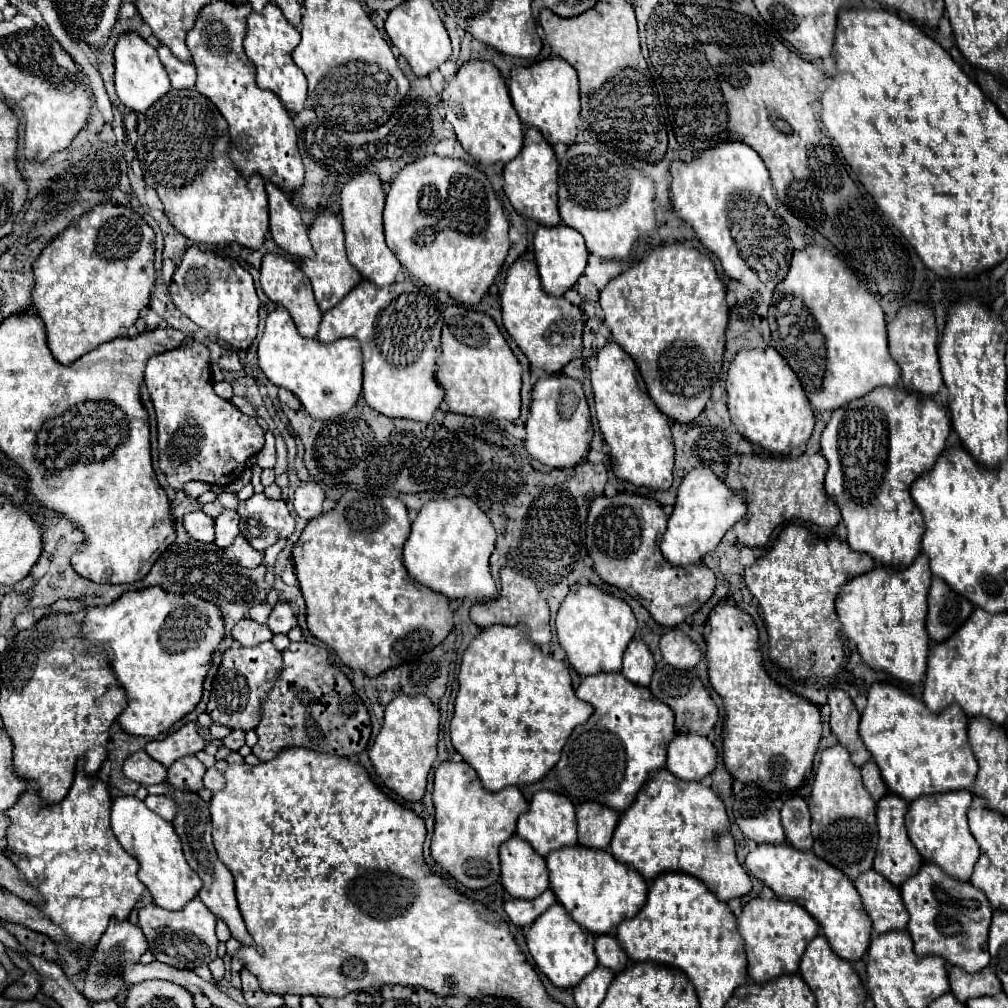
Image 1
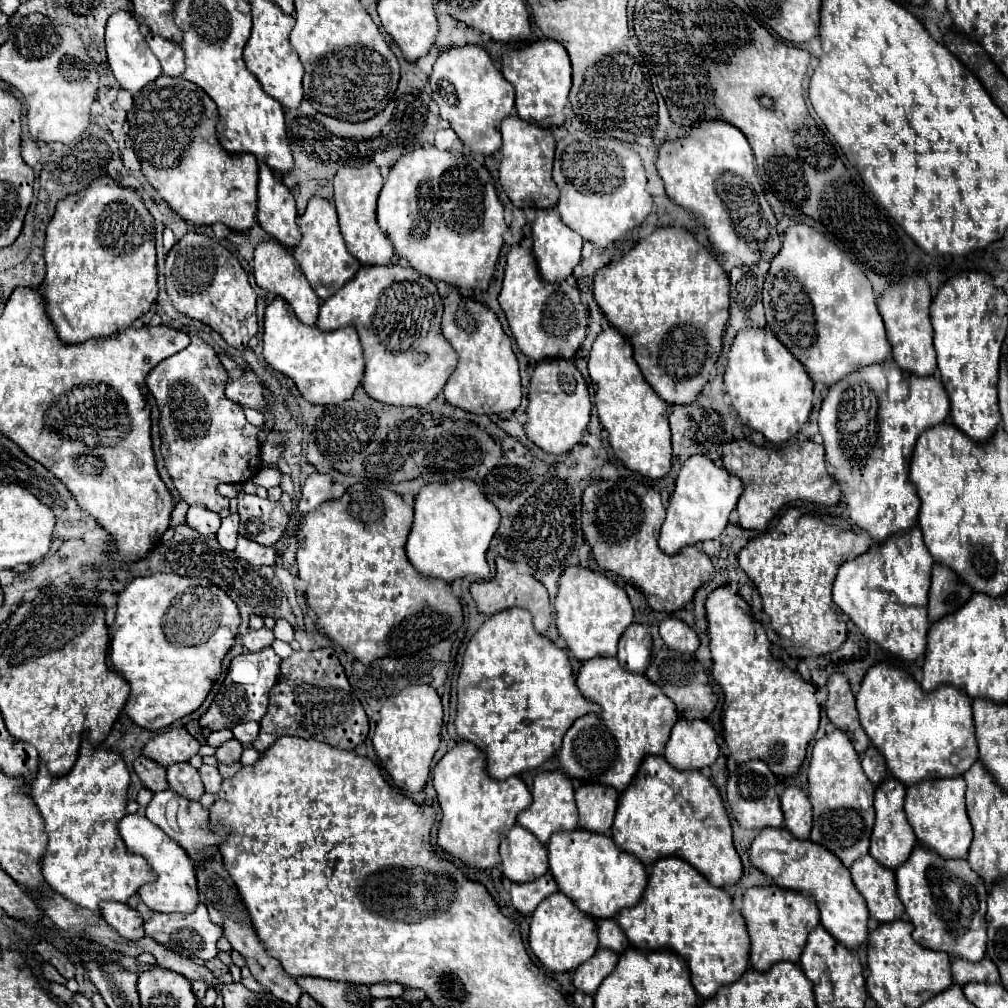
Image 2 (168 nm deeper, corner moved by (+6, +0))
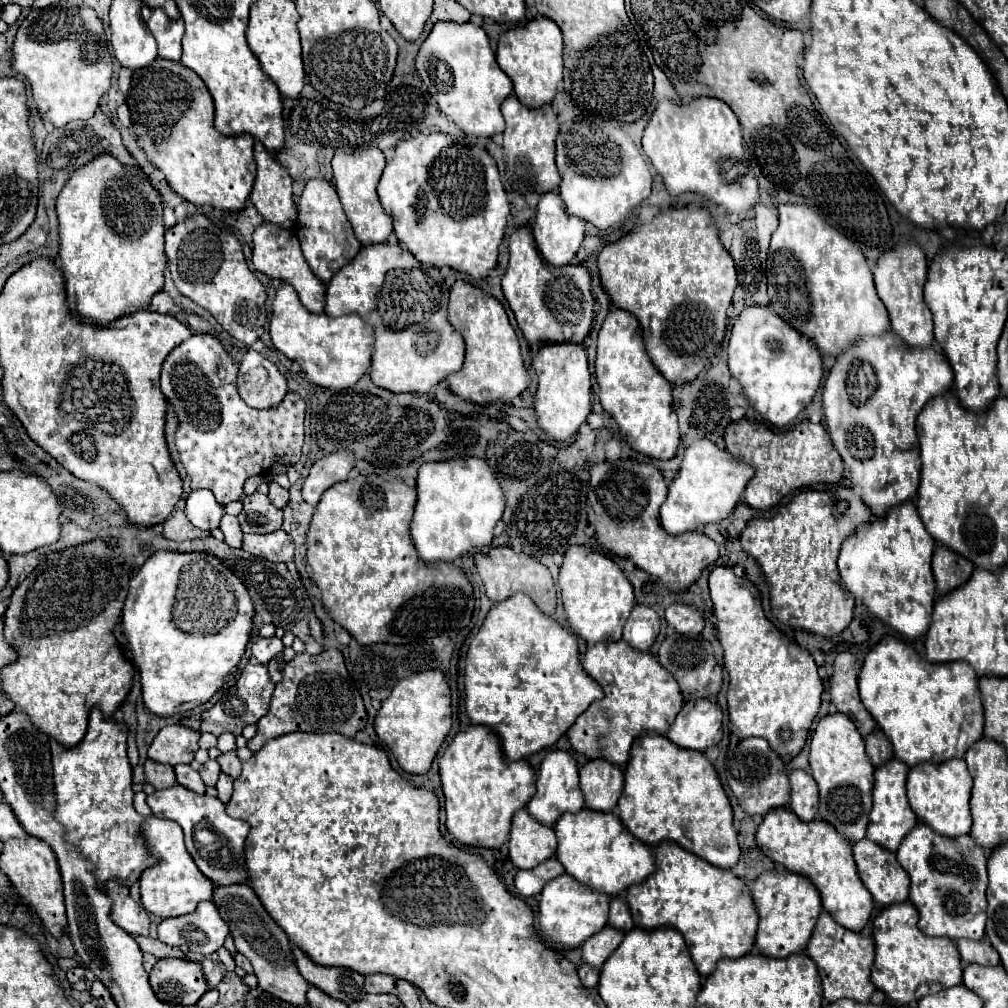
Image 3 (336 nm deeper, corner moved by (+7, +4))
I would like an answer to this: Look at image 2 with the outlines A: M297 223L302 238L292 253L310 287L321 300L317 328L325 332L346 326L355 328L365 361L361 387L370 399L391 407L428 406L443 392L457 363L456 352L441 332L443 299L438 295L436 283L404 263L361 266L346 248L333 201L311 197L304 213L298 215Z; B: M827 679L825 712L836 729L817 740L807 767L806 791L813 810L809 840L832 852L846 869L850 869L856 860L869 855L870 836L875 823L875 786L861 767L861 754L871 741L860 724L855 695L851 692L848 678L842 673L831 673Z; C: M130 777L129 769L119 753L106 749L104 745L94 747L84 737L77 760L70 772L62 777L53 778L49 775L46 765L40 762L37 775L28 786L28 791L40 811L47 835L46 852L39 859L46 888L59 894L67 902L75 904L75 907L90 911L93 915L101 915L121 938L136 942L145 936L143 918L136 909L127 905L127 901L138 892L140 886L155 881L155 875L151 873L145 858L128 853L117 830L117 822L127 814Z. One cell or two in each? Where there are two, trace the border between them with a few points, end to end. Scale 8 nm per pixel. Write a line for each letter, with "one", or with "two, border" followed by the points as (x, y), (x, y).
A: two, border (361, 267), (340, 289), (321, 301)
B: two, border (836, 729), (841, 729), (848, 736), (853, 749), (860, 755)
C: two, border (126, 903), (104, 900), (100, 904), (101, 914)

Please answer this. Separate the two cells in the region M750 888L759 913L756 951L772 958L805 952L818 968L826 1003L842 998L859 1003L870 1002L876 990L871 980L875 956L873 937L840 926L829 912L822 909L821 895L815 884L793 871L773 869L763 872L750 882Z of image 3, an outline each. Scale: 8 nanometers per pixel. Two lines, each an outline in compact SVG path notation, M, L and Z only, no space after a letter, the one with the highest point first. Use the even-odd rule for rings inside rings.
M773 869L750 882L750 888L759 913L755 950L772 958L804 953L822 912L821 895L815 884L808 877L793 871Z
M822 909L805 953L818 968L823 998L826 1003L842 998L859 1003L870 1002L869 999L876 990L871 980L871 969L875 956L873 937L863 936L862 933L840 926L829 912Z

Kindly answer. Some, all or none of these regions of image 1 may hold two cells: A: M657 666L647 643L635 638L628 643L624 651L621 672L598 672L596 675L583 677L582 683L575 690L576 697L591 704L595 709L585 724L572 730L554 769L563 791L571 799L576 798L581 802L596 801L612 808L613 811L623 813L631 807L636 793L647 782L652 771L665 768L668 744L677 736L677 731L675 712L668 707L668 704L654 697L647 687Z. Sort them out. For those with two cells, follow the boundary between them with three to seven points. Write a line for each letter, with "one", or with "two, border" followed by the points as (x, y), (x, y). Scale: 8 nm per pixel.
A: two, border (621, 670), (621, 673), (626, 678), (646, 687)

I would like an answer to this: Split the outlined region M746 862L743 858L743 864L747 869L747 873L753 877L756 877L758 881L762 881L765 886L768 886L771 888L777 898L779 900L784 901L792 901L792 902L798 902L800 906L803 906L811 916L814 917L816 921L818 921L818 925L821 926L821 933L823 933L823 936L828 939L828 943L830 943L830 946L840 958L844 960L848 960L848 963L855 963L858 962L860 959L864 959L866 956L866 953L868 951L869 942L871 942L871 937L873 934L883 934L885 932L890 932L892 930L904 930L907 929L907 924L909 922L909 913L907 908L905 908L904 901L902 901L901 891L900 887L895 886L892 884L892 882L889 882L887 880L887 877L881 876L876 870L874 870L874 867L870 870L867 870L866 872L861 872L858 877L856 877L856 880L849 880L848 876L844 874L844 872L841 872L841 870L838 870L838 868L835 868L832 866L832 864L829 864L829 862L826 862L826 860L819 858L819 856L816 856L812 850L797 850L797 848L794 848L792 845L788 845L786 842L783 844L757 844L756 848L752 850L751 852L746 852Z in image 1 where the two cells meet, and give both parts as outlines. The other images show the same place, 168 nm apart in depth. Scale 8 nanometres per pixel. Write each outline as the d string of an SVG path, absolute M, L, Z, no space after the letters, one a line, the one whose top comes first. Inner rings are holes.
M786 842L783 844L757 844L756 848L751 852L746 852L746 855L746 862L743 858L743 864L747 873L771 888L779 900L798 902L800 906L803 906L818 921L818 925L821 926L820 932L828 939L832 950L840 958L848 960L848 963L855 963L865 958L869 942L871 942L871 937L874 934L872 921L864 909L862 899L858 895L853 880L849 880L844 872L816 856L811 849L797 850Z
M874 867L861 872L853 884L871 918L875 935L907 929L909 913L902 901L900 887L881 876Z

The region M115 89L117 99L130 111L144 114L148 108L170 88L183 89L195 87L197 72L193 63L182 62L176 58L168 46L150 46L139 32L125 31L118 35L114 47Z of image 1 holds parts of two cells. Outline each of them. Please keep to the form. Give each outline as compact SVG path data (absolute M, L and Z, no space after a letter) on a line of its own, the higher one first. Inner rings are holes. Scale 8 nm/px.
M125 31L118 35L114 47L115 89L117 99L130 111L144 114L148 108L171 88L164 65L161 64L156 48L150 46L139 32Z
M158 46L158 56L161 64L164 65L166 73L175 89L195 87L197 72L193 63L182 62L176 58L168 46Z

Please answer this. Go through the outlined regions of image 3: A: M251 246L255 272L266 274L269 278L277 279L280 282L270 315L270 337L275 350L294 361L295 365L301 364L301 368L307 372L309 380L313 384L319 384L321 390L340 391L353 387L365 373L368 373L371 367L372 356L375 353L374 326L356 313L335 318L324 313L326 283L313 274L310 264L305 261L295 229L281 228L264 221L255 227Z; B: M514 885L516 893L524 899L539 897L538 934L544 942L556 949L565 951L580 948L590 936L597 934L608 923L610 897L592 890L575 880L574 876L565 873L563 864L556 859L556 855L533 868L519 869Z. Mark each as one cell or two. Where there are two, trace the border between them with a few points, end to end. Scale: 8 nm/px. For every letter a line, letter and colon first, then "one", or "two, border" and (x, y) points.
A: two, border (280, 282), (287, 282), (294, 289), (300, 302), (305, 307), (313, 312), (323, 313)
B: two, border (564, 873), (553, 877), (542, 888), (539, 896)

